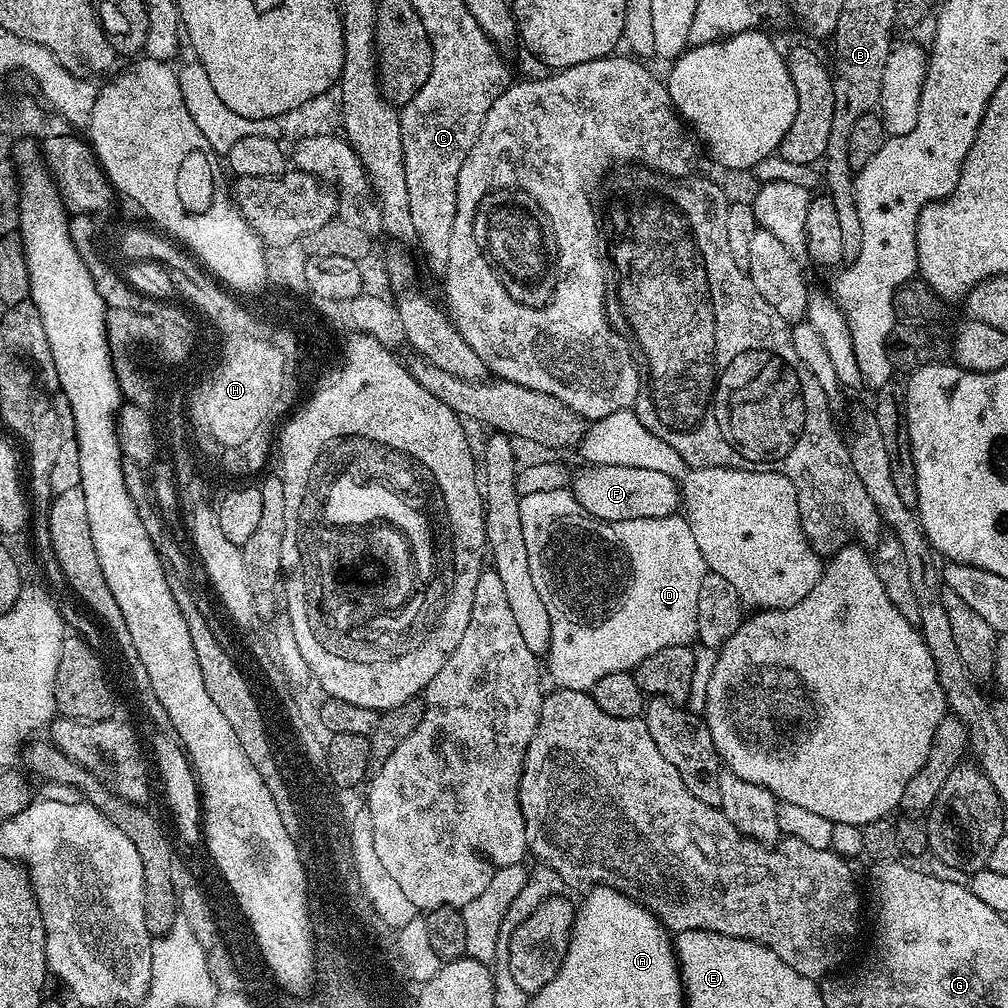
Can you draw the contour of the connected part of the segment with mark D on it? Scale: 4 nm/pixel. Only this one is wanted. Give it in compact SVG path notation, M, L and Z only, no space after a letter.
M568 490L521 496L520 513L522 534L526 538L526 558L530 558L530 575L534 578L534 587L538 589L538 595L546 605L546 614L550 614L550 646L546 653L546 672L547 675L548 672L552 675L553 685L556 688L588 692L602 678L606 678L606 674L632 672L647 656L658 654L658 650L666 650L666 646L691 645L692 639L697 636L703 647L718 650L732 637L734 630L738 630L742 619L738 590L734 590L734 586L730 586L730 582L726 582L722 574L706 571L702 550L698 550L698 542L694 542L694 530L690 530L688 521L683 515L673 514L662 518L633 520L599 520L590 515Z

